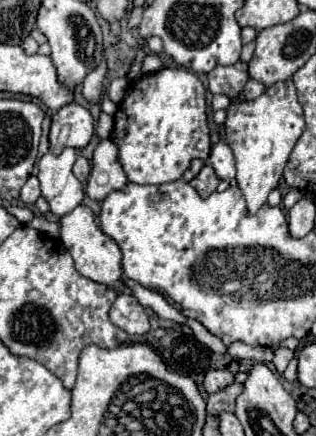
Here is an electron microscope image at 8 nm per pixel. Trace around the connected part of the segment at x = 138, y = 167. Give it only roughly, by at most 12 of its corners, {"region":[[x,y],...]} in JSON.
{"region":[[167,67],[129,85],[111,139],[131,183],[209,157],[205,87]]}

